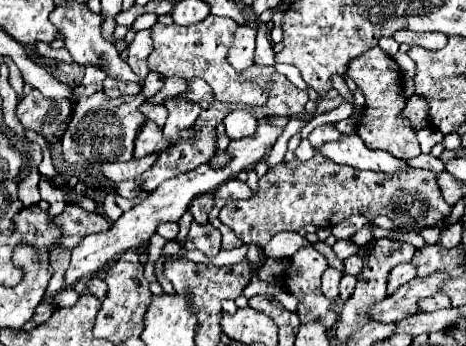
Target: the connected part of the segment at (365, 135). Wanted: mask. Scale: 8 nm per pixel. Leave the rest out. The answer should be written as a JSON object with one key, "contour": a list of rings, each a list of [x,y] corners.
{"contour":[[[374,47],[350,63],[348,75],[356,81],[356,85],[364,91],[364,97],[366,97],[364,113],[362,113],[362,119],[358,121],[358,127],[356,127],[356,133],[360,135],[364,145],[368,149],[388,151],[390,155],[396,155],[398,159],[418,157],[420,145],[416,139],[416,131],[412,125],[404,123],[404,119],[398,117],[398,115],[402,115],[402,109],[406,107],[404,87],[400,85],[402,71],[400,71],[398,63],[392,57],[388,57],[386,53],[382,53],[380,47]]]}

